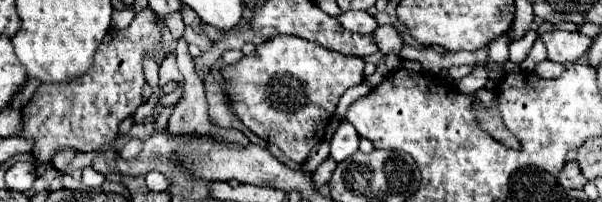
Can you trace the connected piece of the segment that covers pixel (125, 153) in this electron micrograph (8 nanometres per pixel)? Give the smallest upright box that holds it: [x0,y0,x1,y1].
[118,139,142,161]

